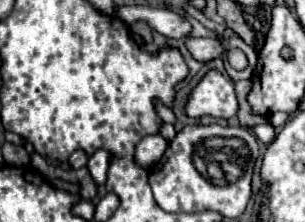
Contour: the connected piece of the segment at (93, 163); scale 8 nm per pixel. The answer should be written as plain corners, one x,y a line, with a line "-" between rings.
100,148
96,150
90,160
88,160
88,170
92,174
92,178
98,182
98,184
104,184
106,182
106,172
108,172
108,166
110,166
110,152

